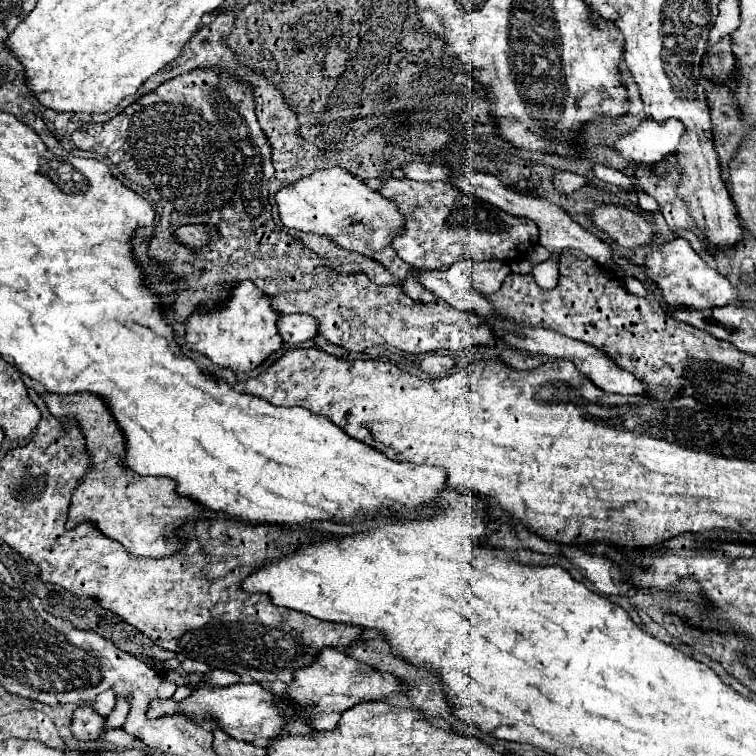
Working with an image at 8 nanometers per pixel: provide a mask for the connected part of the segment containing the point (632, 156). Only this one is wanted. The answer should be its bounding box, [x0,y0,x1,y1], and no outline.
[603,118,685,166]

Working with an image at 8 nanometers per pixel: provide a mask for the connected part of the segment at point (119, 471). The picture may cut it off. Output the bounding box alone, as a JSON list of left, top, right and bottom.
[45,392,207,558]

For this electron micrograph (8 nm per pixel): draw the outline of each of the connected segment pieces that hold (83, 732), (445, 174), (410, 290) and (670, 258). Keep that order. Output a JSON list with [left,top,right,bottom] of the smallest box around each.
[[71,706,103,740],[401,162,451,180],[402,275,436,304],[645,238,741,308]]

